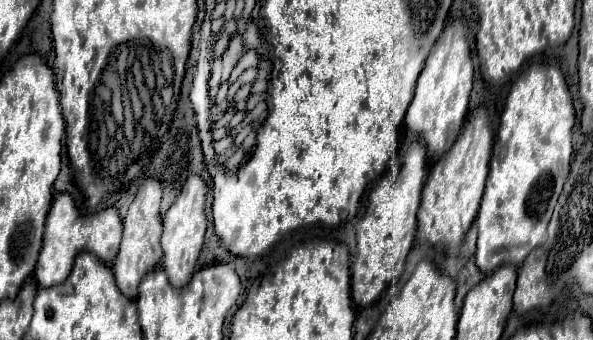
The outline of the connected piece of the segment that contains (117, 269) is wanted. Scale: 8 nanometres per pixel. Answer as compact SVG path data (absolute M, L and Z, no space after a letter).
M146 178L138 184L136 198L128 208L128 214L124 218L124 234L120 242L118 256L114 260L114 278L122 294L128 298L138 296L138 284L146 272L158 266L162 258L162 248L160 248L160 236L162 236L162 220L160 220L160 198L162 198L162 188L158 180Z

